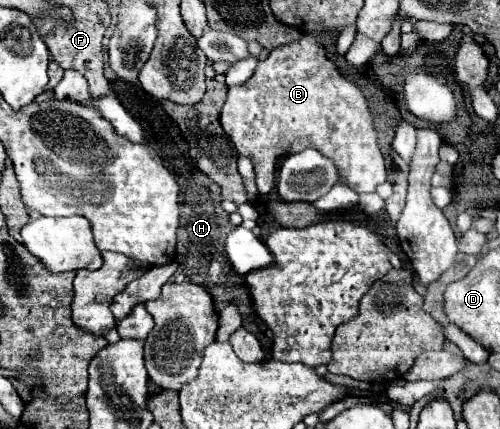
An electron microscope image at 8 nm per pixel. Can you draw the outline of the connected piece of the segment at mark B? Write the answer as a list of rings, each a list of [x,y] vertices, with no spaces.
[[[318,27],[310,33],[304,33],[298,41],[272,49],[264,61],[258,61],[258,67],[246,85],[234,85],[228,89],[228,99],[222,107],[220,123],[238,149],[238,155],[250,157],[256,171],[256,185],[260,195],[270,193],[274,187],[278,157],[292,155],[304,147],[312,147],[324,153],[324,157],[336,165],[338,177],[354,191],[376,191],[376,187],[386,181],[386,165],[378,147],[374,117],[368,109],[368,103],[362,91],[328,59],[322,45],[322,33],[324,29]]]

